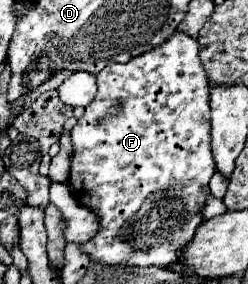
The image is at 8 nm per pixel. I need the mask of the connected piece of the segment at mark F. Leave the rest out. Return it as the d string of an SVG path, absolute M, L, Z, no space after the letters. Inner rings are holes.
M174 31L170 39L166 39L162 45L158 45L156 49L138 55L136 59L130 59L128 63L112 63L108 67L104 67L104 71L100 71L96 75L98 79L98 93L94 97L94 101L86 107L84 115L78 119L78 123L74 125L74 129L70 131L70 139L72 139L72 161L70 161L70 177L68 177L68 187L72 197L78 201L78 205L90 209L96 217L98 217L98 231L92 239L88 239L86 243L80 243L78 247L96 263L100 265L124 265L124 267L170 267L174 263L180 261L180 251L184 251L184 247L192 241L192 235L196 233L196 227L202 223L202 207L210 195L208 189L208 181L210 177L216 173L216 165L214 165L214 157L210 151L210 119L208 119L208 95L210 95L210 83L206 77L206 71L198 59L198 43L196 39L192 39L190 35L184 35L184 31ZM120 99L124 103L124 107L120 111L114 109L114 101Z

